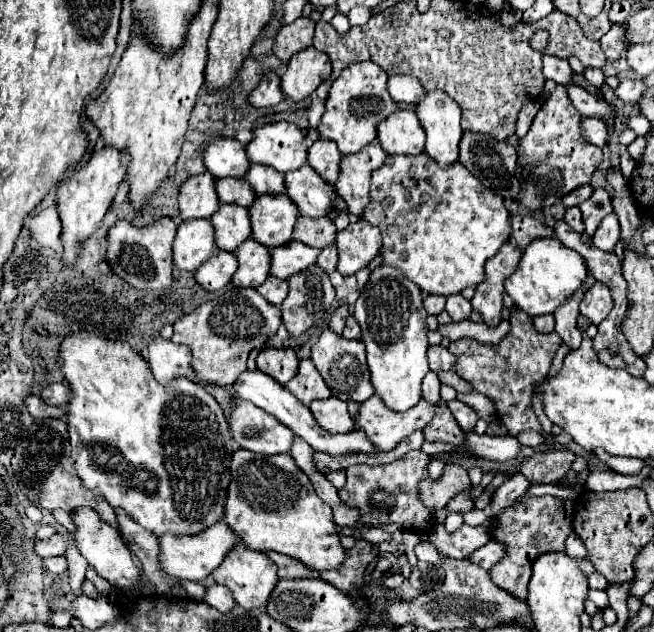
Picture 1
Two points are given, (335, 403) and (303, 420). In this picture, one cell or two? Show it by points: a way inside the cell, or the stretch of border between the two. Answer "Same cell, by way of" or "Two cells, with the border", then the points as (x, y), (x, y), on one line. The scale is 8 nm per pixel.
Two cells, with the border (309, 407), (316, 422), (324, 430), (335, 435), (349, 434), (352, 430)

